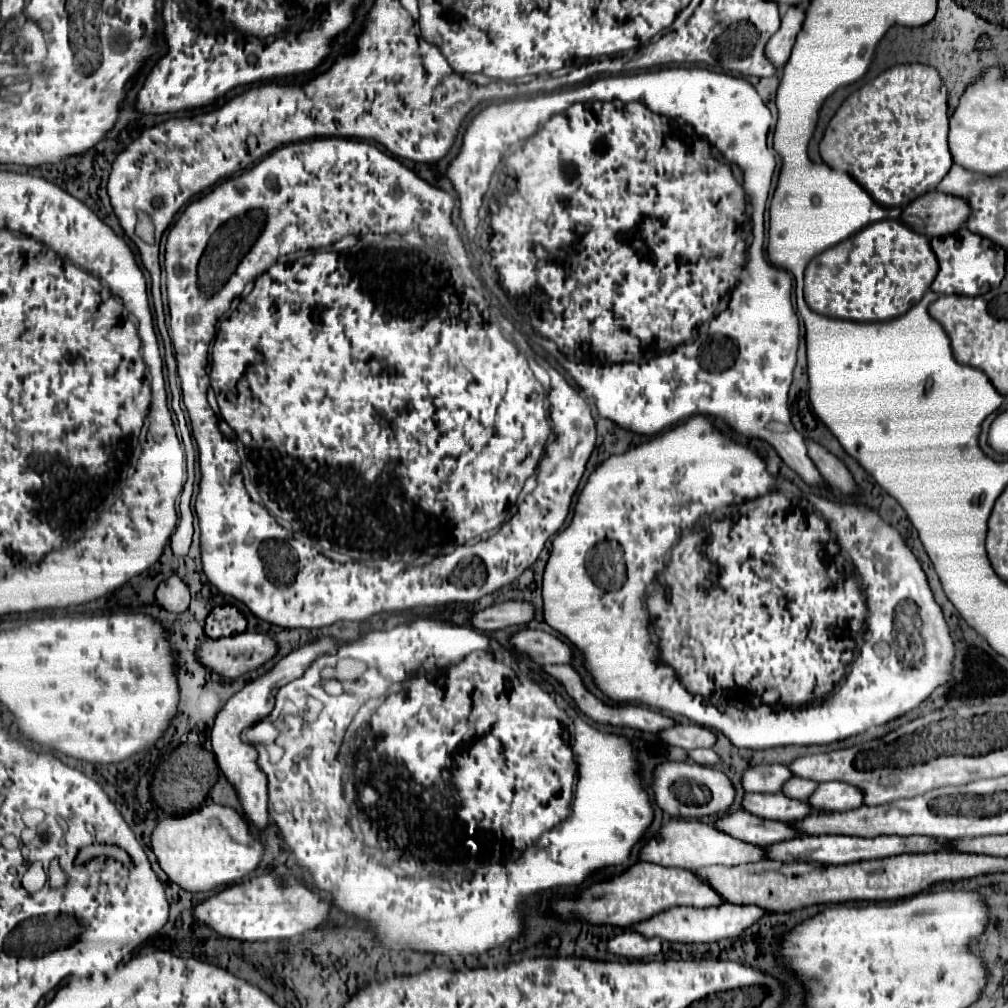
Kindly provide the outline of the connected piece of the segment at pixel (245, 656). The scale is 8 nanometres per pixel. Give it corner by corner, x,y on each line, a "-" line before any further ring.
243,632
239,636
229,636
229,638
219,638
219,640
207,638
205,642
201,642
197,646
195,658
211,672
235,680
235,678
241,678
241,676
261,668
265,662
269,662
273,656
277,656
277,652
279,652
279,644
271,636
259,634
259,632

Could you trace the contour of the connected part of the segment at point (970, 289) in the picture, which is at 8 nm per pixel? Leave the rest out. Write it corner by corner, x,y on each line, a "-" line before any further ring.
959,228
951,236
933,238
931,248
939,260
939,274
931,284
933,292
981,296
997,288
1005,276
1005,250
979,234
969,232
967,228

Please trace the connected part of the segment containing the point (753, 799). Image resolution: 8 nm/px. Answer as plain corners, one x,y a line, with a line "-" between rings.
749,794
743,796
743,810
767,820
801,820
811,814
811,806
803,800
791,800
783,794

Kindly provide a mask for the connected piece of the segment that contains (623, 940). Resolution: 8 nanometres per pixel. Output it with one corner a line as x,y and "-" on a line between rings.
625,930
623,934
609,940
607,948
609,948
609,952
629,958
629,960
643,960
647,956
657,956
661,952
661,940
659,938
643,938
637,932

